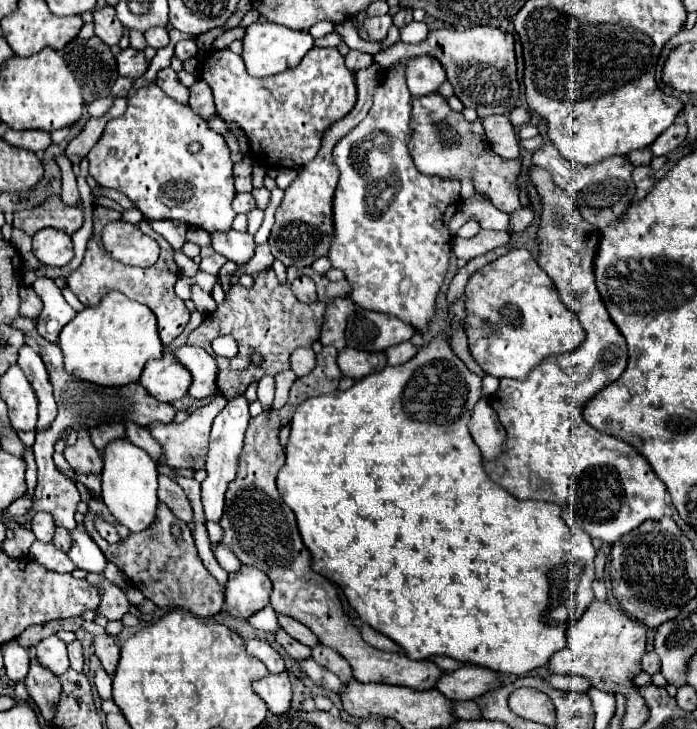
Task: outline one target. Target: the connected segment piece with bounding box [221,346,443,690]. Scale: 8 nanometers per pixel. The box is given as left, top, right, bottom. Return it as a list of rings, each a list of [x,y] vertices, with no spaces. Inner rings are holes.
[[[325,346],[317,354],[317,364],[313,372],[295,380],[289,392],[289,400],[281,410],[261,412],[259,416],[251,418],[247,436],[245,436],[245,446],[239,454],[237,476],[233,482],[229,482],[229,488],[225,494],[225,516],[221,518],[225,536],[221,538],[221,542],[231,546],[231,550],[237,554],[237,558],[243,564],[255,566],[269,576],[269,580],[273,582],[271,606],[279,614],[291,616],[301,624],[305,624],[311,632],[317,634],[323,646],[339,652],[353,668],[355,680],[367,682],[367,684],[371,682],[395,684],[411,690],[429,690],[443,674],[441,670],[437,672],[435,662],[411,660],[405,654],[377,650],[361,638],[359,630],[353,624],[349,624],[349,618],[343,612],[335,586],[327,578],[311,570],[311,554],[299,536],[295,514],[291,512],[289,506],[283,504],[275,486],[277,472],[285,464],[285,452],[279,444],[279,430],[291,422],[291,416],[301,402],[313,396],[335,392],[341,376],[343,374],[337,368],[337,348]],[[399,664],[401,664],[401,674],[399,674]]]

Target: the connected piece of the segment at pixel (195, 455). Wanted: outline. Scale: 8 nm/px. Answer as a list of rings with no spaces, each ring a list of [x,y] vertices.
[[[217,394],[209,404],[193,410],[191,416],[181,424],[171,422],[171,424],[151,424],[149,426],[153,438],[157,438],[159,444],[163,446],[165,462],[171,468],[191,468],[191,470],[205,468],[205,458],[207,458],[207,450],[209,450],[209,430],[211,430],[213,418],[225,408],[225,404],[227,404],[227,400],[221,394]]]

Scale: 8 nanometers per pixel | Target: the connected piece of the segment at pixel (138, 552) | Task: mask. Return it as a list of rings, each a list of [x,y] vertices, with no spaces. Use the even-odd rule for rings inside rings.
[[[91,500],[89,502],[89,512],[85,514],[85,528],[87,528],[87,534],[101,548],[105,558],[109,562],[113,562],[115,566],[119,566],[129,576],[133,586],[139,588],[145,594],[145,598],[155,602],[159,608],[163,608],[163,606],[185,608],[185,610],[189,610],[189,612],[193,612],[195,616],[201,616],[201,618],[215,616],[223,608],[223,590],[219,588],[217,580],[209,574],[209,570],[203,566],[187,524],[179,522],[165,504],[159,504],[157,518],[155,518],[153,526],[149,526],[149,530],[133,534],[133,532],[129,532],[129,528],[121,526],[109,514],[109,510],[103,506],[103,502]],[[97,516],[105,518],[109,524],[113,524],[117,528],[117,534],[119,534],[117,544],[109,544],[95,530],[95,518]],[[173,524],[179,524],[181,530],[183,530],[183,536],[181,536],[179,542],[173,540],[173,536],[171,536],[171,526]]]

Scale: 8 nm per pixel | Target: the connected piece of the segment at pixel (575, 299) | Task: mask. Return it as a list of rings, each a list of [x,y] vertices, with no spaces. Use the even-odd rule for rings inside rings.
[[[533,166],[531,180],[543,204],[537,262],[553,280],[565,306],[579,316],[587,336],[573,352],[543,360],[525,382],[501,380],[497,392],[489,396],[489,404],[507,430],[505,456],[483,466],[487,476],[511,496],[555,502],[563,506],[563,518],[571,528],[581,528],[591,538],[613,544],[645,520],[663,518],[667,488],[631,444],[597,432],[581,418],[585,403],[627,368],[627,344],[595,288],[593,260],[599,230],[581,220],[573,200],[559,192],[549,180],[549,172]]]

